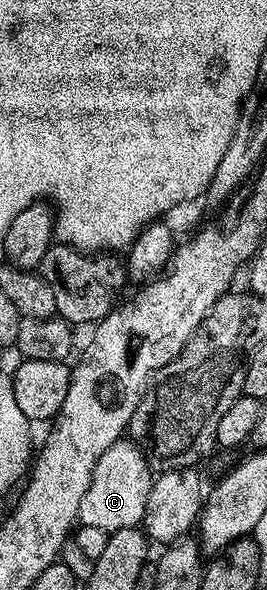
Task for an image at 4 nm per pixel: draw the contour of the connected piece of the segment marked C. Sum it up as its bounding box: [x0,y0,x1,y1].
[78,440,152,536]

